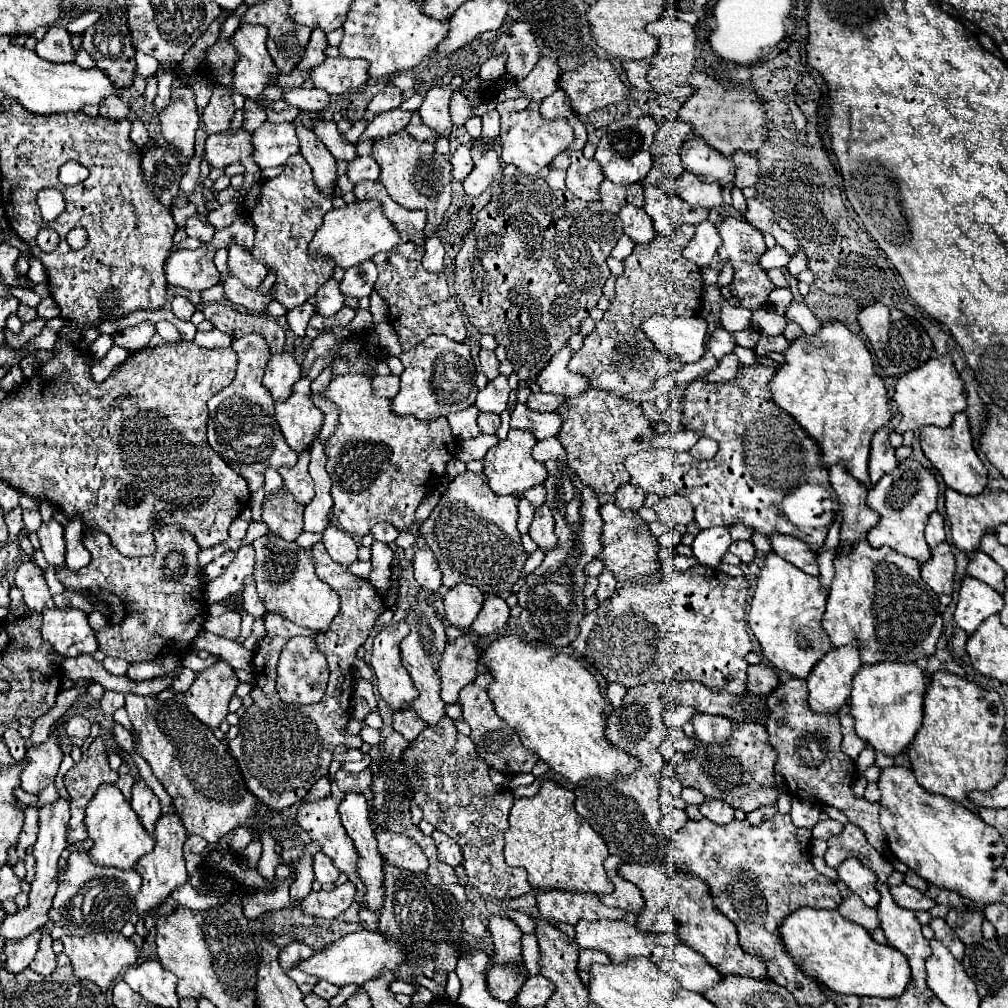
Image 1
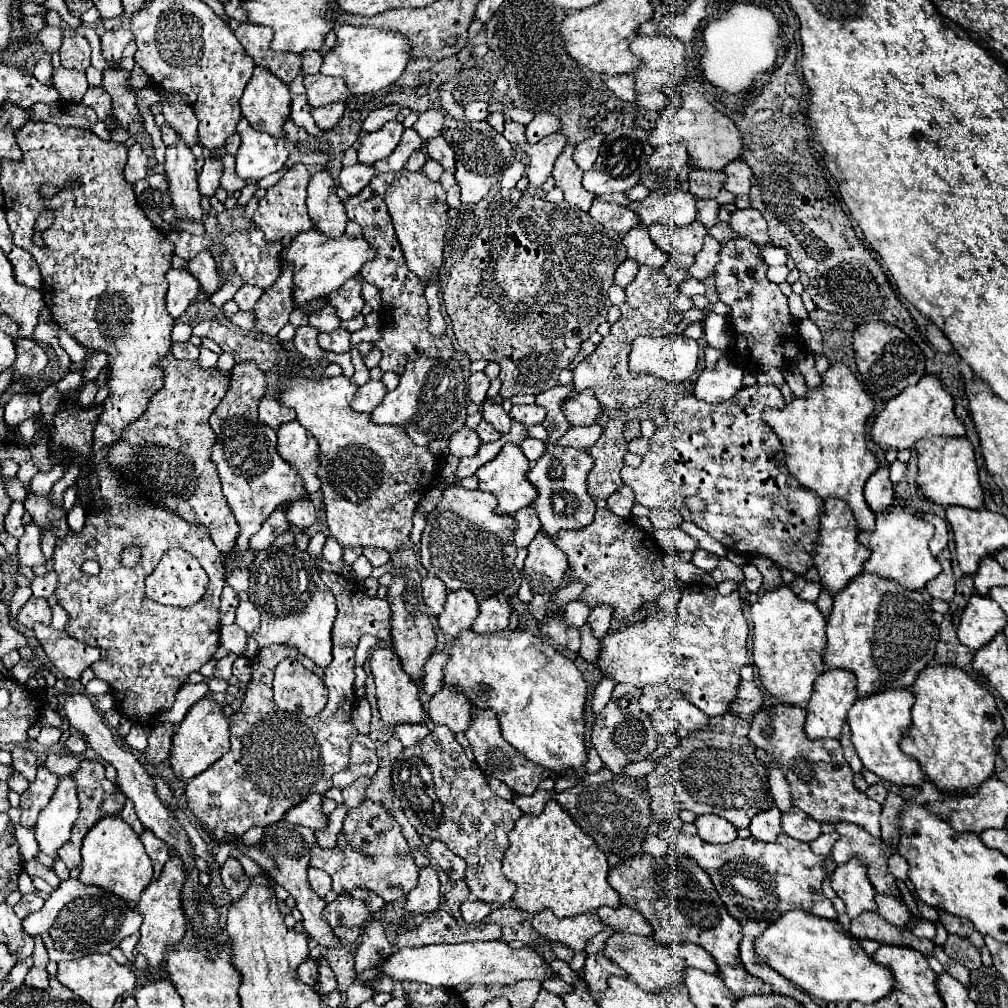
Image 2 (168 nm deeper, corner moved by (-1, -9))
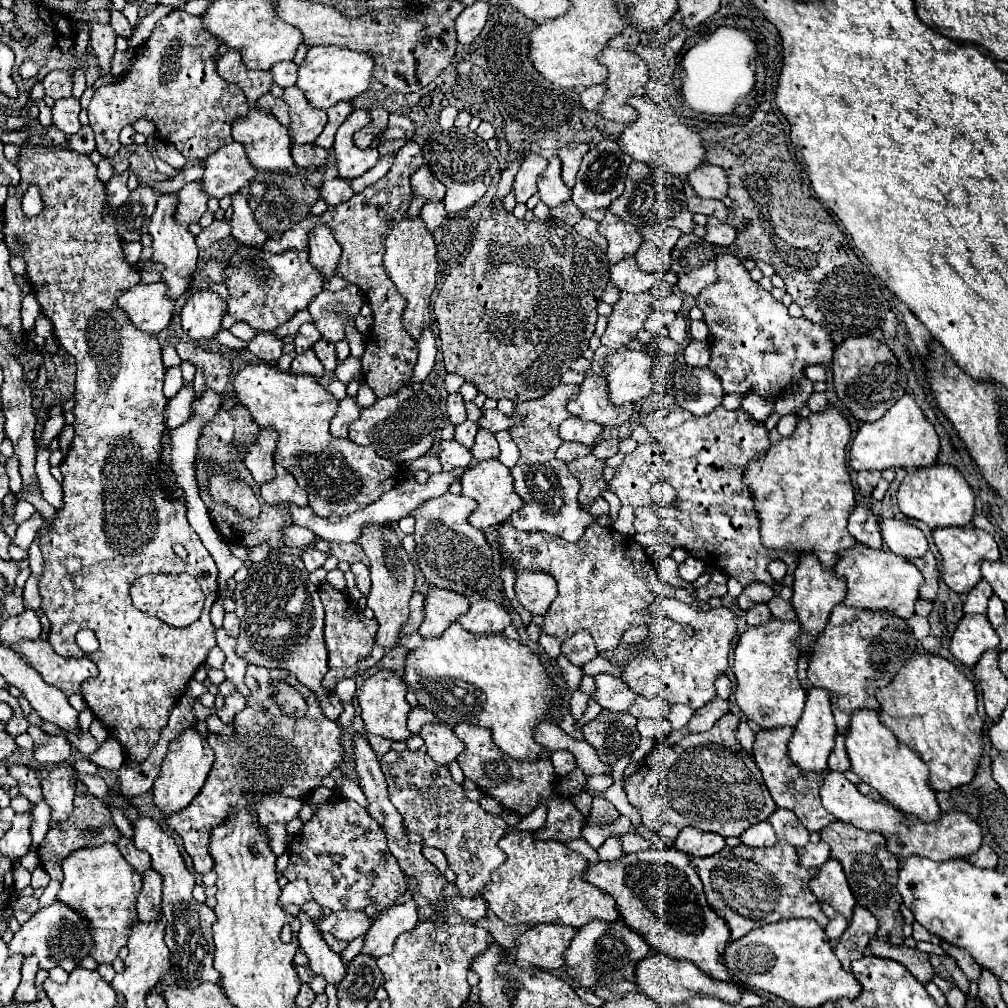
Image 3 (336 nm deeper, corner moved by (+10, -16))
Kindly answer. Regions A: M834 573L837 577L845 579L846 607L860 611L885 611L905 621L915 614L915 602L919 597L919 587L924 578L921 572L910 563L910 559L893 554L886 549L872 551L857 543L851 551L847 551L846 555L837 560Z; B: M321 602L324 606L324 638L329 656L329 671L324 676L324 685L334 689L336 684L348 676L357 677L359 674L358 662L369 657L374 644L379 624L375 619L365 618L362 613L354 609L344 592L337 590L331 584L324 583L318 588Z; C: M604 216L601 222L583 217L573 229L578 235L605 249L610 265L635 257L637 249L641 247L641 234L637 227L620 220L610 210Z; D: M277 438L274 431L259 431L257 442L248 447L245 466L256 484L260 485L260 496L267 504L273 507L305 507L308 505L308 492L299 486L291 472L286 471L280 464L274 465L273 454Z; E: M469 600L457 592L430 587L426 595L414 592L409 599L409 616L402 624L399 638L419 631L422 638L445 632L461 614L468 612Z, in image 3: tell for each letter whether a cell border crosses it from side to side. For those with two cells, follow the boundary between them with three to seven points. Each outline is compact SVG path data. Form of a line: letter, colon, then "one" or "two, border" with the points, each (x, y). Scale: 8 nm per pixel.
A: one
B: one
C: two, border (598, 222), (596, 229), (605, 240), (605, 249)
D: two, border (274, 465), (275, 474), (273, 478), (260, 485)
E: two, border (425, 595), (423, 617), (418, 629)

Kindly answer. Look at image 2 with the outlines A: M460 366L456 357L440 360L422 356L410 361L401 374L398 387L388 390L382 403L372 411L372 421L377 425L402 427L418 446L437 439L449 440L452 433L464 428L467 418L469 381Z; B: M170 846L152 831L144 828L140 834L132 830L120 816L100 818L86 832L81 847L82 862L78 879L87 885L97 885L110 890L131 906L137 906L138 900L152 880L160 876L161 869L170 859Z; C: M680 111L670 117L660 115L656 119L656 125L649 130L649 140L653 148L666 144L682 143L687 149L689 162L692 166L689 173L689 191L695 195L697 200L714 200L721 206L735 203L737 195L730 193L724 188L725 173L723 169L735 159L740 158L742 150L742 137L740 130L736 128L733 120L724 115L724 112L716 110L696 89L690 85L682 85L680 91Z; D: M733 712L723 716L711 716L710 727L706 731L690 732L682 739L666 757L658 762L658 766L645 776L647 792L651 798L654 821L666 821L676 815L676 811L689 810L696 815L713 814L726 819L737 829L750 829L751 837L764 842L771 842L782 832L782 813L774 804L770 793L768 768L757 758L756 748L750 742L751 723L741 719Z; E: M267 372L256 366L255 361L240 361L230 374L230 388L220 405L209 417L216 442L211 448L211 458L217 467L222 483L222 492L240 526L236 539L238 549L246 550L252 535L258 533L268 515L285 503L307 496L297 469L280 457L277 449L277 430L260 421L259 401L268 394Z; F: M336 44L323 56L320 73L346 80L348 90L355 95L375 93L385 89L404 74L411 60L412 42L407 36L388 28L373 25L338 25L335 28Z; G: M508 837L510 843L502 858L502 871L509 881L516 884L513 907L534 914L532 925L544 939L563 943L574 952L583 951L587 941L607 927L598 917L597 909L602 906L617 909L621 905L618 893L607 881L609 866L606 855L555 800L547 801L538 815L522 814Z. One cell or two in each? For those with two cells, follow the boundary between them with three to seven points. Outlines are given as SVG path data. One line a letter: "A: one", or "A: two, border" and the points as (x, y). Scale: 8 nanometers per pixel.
A: one
B: two, border (139, 834), (139, 840), (144, 847), (145, 853), (151, 860), (153, 879)
C: two, border (692, 168), (708, 168), (722, 172)
D: two, border (775, 806), (756, 814), (749, 822), (748, 827)
E: one
F: one
G: two, border (596, 910), (587, 910), (572, 916), (558, 917), (550, 909), (543, 908), (534, 914)

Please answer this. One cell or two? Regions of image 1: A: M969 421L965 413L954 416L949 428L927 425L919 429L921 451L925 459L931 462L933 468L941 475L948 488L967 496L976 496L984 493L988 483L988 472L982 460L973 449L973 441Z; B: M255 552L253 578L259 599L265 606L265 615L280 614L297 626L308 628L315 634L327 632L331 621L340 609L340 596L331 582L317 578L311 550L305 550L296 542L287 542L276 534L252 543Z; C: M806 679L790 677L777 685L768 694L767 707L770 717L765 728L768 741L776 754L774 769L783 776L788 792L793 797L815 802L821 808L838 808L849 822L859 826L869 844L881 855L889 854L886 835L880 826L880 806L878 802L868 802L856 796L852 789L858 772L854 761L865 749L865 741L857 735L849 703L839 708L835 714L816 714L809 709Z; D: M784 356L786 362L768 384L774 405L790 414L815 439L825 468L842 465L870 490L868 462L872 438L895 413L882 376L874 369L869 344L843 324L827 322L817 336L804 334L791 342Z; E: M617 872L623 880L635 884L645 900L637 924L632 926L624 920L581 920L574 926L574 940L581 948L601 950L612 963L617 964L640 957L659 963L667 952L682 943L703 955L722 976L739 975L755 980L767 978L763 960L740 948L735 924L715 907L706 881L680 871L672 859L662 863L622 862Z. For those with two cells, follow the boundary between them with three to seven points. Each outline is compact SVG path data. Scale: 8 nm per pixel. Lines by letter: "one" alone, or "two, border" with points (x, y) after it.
A: one
B: one
C: two, border (836, 713), (841, 727), (839, 747), (854, 760)
D: one
E: two, border (635, 925), (647, 932), (673, 931), (682, 942)

